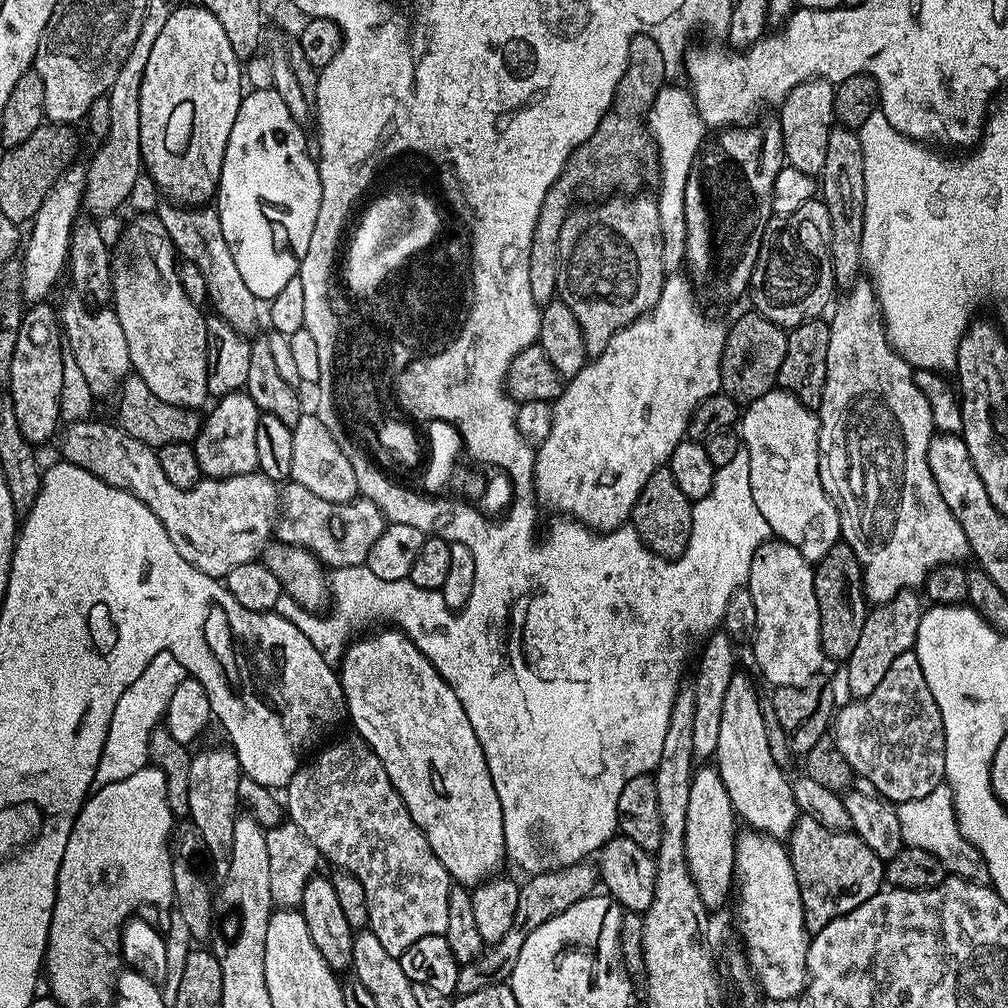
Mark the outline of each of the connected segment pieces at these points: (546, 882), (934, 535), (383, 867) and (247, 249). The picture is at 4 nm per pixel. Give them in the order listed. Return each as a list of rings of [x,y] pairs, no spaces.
[[[581,862],[579,864],[565,864],[553,867],[553,871],[544,872],[532,877],[520,887],[518,896],[517,913],[514,914],[513,925],[509,933],[500,939],[496,945],[487,947],[476,961],[471,964],[461,965],[455,993],[461,997],[474,994],[485,986],[505,983],[513,972],[518,962],[519,951],[526,939],[543,922],[548,922],[554,914],[562,914],[562,910],[570,910],[574,902],[593,895],[598,888],[598,868],[595,863]]]
[[[860,278],[847,289],[848,292],[835,305],[831,313],[832,320],[828,324],[830,334],[830,346],[826,346],[826,386],[822,390],[822,402],[818,409],[820,417],[820,437],[818,438],[818,470],[822,478],[822,486],[826,494],[836,505],[840,515],[840,534],[843,543],[849,544],[860,563],[860,569],[864,572],[864,595],[869,605],[885,604],[890,602],[900,592],[916,590],[923,585],[924,580],[938,566],[954,564],[969,559],[966,534],[962,534],[962,526],[958,526],[958,518],[950,514],[950,506],[942,494],[938,494],[938,482],[934,482],[934,474],[930,474],[928,465],[928,447],[934,435],[932,415],[930,414],[930,402],[926,402],[926,394],[918,390],[914,382],[913,367],[892,349],[888,340],[888,332],[884,328],[884,315],[880,312],[880,304],[876,300],[876,290],[872,287],[872,281],[868,278]]]
[[[355,734],[349,736],[349,740],[338,741],[337,744],[330,745],[325,752],[317,751],[315,753],[316,760],[309,759],[296,771],[294,778],[290,778],[286,789],[286,795],[288,795],[286,816],[291,823],[298,826],[298,830],[302,830],[302,834],[306,834],[306,838],[310,838],[310,842],[314,842],[314,846],[320,851],[320,855],[325,861],[329,860],[330,863],[336,864],[332,866],[350,873],[362,884],[366,892],[366,902],[369,903],[367,927],[374,934],[378,934],[378,942],[382,942],[382,947],[389,954],[400,957],[403,952],[410,950],[410,946],[414,946],[414,942],[418,942],[418,938],[443,936],[446,930],[446,921],[450,918],[450,890],[454,886],[454,881],[448,875],[446,866],[442,866],[442,862],[438,862],[438,854],[434,854],[434,850],[430,850],[430,842],[426,842],[426,834],[417,826],[414,818],[410,818],[410,810],[406,810],[406,802],[402,802],[398,790],[390,782],[390,774],[386,774],[386,766],[382,766],[378,754],[374,754],[374,750],[370,750],[370,746],[359,736]]]
[[[271,86],[256,88],[245,95],[238,106],[238,118],[234,118],[234,127],[230,129],[230,138],[226,142],[226,158],[222,162],[220,187],[216,189],[214,207],[218,218],[222,222],[222,235],[226,237],[226,246],[230,246],[230,254],[234,254],[234,263],[238,266],[238,274],[242,274],[242,282],[246,282],[250,294],[256,296],[257,301],[267,302],[286,287],[286,282],[297,279],[300,271],[300,260],[306,254],[306,246],[310,246],[310,234],[314,234],[314,222],[318,222],[318,206],[322,206],[322,182],[317,161],[308,153],[308,140],[304,137],[305,129],[290,114],[286,102],[282,102],[276,89]]]

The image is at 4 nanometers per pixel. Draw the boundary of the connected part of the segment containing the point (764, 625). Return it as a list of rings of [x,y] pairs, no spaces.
[[[769,538],[754,554],[750,562],[750,574],[746,591],[750,598],[754,598],[754,610],[758,614],[756,623],[756,639],[751,641],[750,649],[756,655],[756,664],[760,672],[776,688],[786,686],[803,687],[817,679],[820,667],[826,664],[826,657],[822,650],[822,638],[820,637],[820,611],[818,610],[818,598],[814,590],[814,568],[794,546],[790,546],[784,540]]]

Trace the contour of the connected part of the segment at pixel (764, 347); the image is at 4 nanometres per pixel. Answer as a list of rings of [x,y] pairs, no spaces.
[[[748,310],[745,316],[737,318],[728,328],[728,337],[724,343],[722,354],[722,366],[720,367],[720,386],[727,396],[732,396],[736,403],[747,406],[753,400],[762,398],[762,394],[773,391],[777,387],[776,379],[782,366],[782,358],[786,358],[786,346],[788,345],[788,332],[779,324],[770,322],[766,317],[755,310]]]

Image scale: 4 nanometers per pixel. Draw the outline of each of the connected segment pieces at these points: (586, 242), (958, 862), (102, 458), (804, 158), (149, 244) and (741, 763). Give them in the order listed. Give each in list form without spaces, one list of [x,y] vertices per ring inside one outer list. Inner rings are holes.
[[[612,194],[607,198],[601,199],[604,200],[601,204],[588,204],[585,208],[580,208],[580,206],[573,207],[572,211],[568,213],[568,216],[564,220],[564,229],[560,231],[560,275],[556,277],[558,298],[566,306],[570,306],[570,310],[574,310],[574,316],[578,318],[578,324],[582,326],[586,350],[588,351],[589,357],[592,358],[599,356],[602,350],[606,350],[610,338],[614,338],[614,334],[618,330],[622,330],[630,322],[637,320],[638,317],[645,316],[655,306],[658,298],[662,294],[662,286],[666,279],[662,262],[663,240],[657,201],[652,196],[632,195],[636,194]]]
[[[947,783],[938,785],[923,798],[914,798],[910,802],[895,805],[898,814],[898,826],[902,826],[902,838],[909,848],[926,850],[942,862],[945,873],[961,876],[975,884],[988,884],[988,871],[982,854],[964,837],[956,821],[956,811],[952,801],[952,791]]]
[[[96,419],[73,420],[59,433],[60,452],[64,455],[61,457],[67,463],[94,474],[100,480],[105,480],[110,486],[134,494],[134,498],[150,506],[150,510],[154,510],[154,514],[162,522],[166,534],[170,534],[170,542],[174,542],[178,554],[182,554],[182,558],[186,558],[190,566],[207,576],[224,578],[230,570],[234,570],[234,566],[242,566],[257,559],[268,547],[280,514],[282,492],[277,481],[257,470],[237,476],[202,478],[192,488],[179,488],[174,486],[174,482],[170,482],[170,478],[166,478],[162,466],[158,466],[155,448],[138,442],[138,438],[126,434],[123,428],[115,423],[103,424]]]
[[[808,80],[805,84],[794,86],[790,90],[788,97],[779,105],[780,117],[778,123],[780,133],[784,138],[784,159],[789,165],[798,170],[802,170],[807,176],[815,177],[823,173],[824,163],[826,162],[826,142],[830,142],[830,134],[836,120],[836,89],[829,81]]]
[[[159,215],[140,216],[124,232],[124,248],[128,251],[128,265],[117,267],[112,273],[111,307],[126,334],[126,346],[130,350],[130,362],[135,375],[150,386],[162,402],[182,406],[193,410],[203,409],[204,400],[209,399],[208,383],[208,321],[201,305],[195,304],[187,297],[180,282],[178,271],[178,253],[162,226]]]
[[[737,674],[730,682],[730,690],[726,690],[714,764],[720,770],[722,782],[726,782],[726,794],[730,794],[737,817],[743,823],[745,820],[749,829],[773,836],[778,841],[792,833],[798,819],[792,780],[784,777],[785,769],[780,768],[778,762],[774,762],[774,754],[770,754],[764,708],[751,678],[744,674]]]

